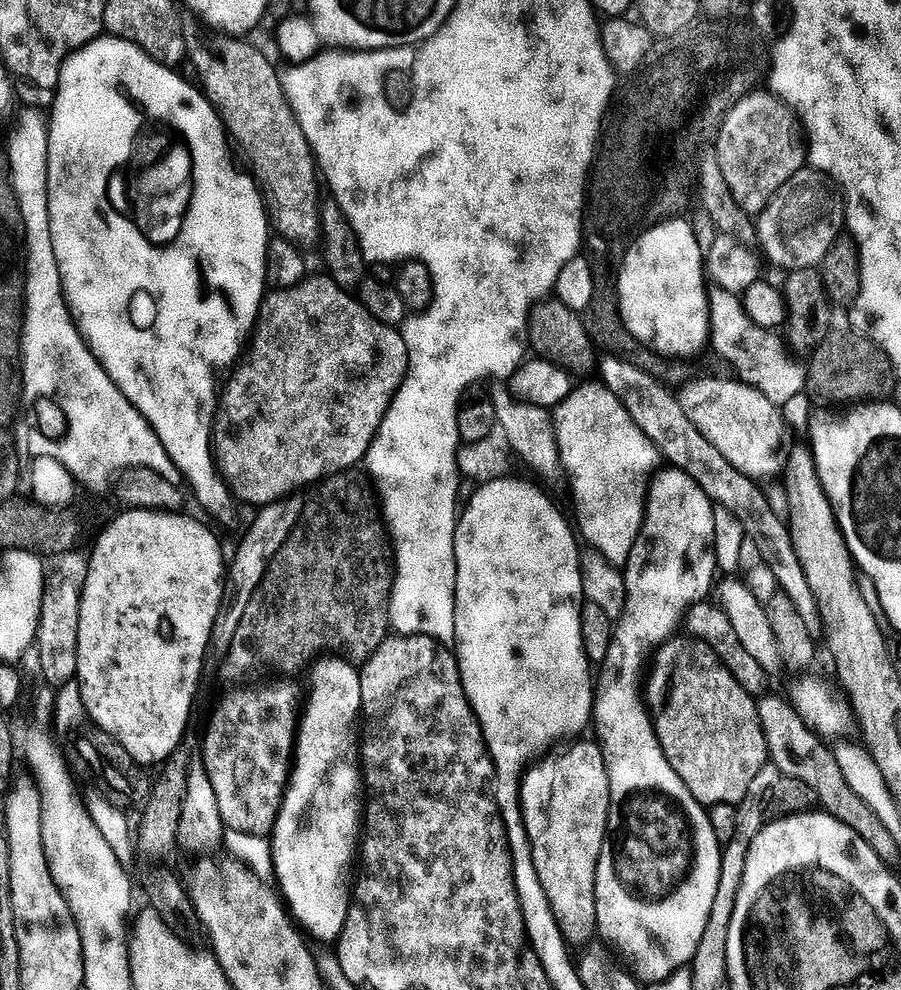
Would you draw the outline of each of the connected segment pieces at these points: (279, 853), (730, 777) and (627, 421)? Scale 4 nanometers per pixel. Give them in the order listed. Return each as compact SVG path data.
M324 658L319 661L311 669L312 672L312 697L307 697L306 707L302 712L302 719L298 724L298 735L296 737L296 750L294 753L295 764L290 777L288 790L284 794L284 805L280 807L280 813L276 819L276 829L272 832L270 843L272 847L272 862L275 868L275 879L278 881L279 891L282 893L283 899L286 901L287 907L290 909L291 915L297 921L304 923L303 931L321 940L329 946L335 945L340 938L340 932L344 929L344 923L348 921L348 905L350 903L350 876L348 880L348 871L353 871L354 861L358 856L358 837L362 832L362 804L358 799L356 801L356 792L352 788L348 788L343 792L340 787L344 784L344 776L340 772L336 772L328 781L323 784L324 775L327 774L328 768L340 768L347 762L348 756L355 757L358 752L358 721L361 719L360 710L360 673L348 661L339 658Z
M677 634L667 640L656 649L651 661L650 675L646 680L646 703L662 754L666 754L666 762L674 766L674 774L686 782L686 790L694 794L697 802L705 806L743 805L748 799L750 782L754 782L754 778L769 763L768 743L762 730L757 697L738 686L734 674L730 674L718 654L714 654L706 642L695 636Z
M584 382L581 386L573 387L572 392L567 398L557 404L554 408L553 424L556 427L556 441L558 442L558 450L560 451L560 461L564 467L566 476L572 479L572 496L576 499L576 520L578 525L578 532L581 537L584 536L590 543L596 547L595 551L599 555L604 556L607 560L617 566L623 566L628 563L628 555L632 552L634 542L640 536L640 528L644 525L644 505L648 503L649 487L662 464L662 455L660 449L645 432L638 426L638 422L634 420L630 414L630 410L617 398L612 391L609 390L603 382L596 382L596 384L588 384L592 382Z

